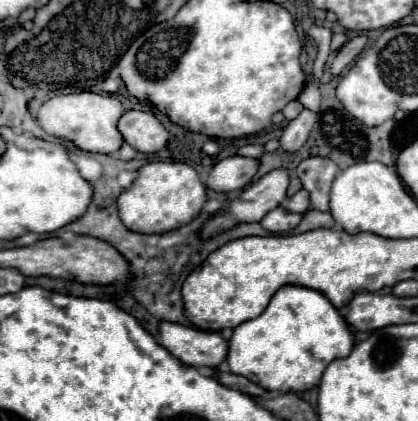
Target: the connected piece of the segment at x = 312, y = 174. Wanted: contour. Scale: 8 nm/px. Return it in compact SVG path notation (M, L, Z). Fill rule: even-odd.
M309 157L299 163L295 173L301 179L303 187L309 191L313 209L327 211L329 209L329 189L331 189L333 177L339 173L339 167L331 159Z

